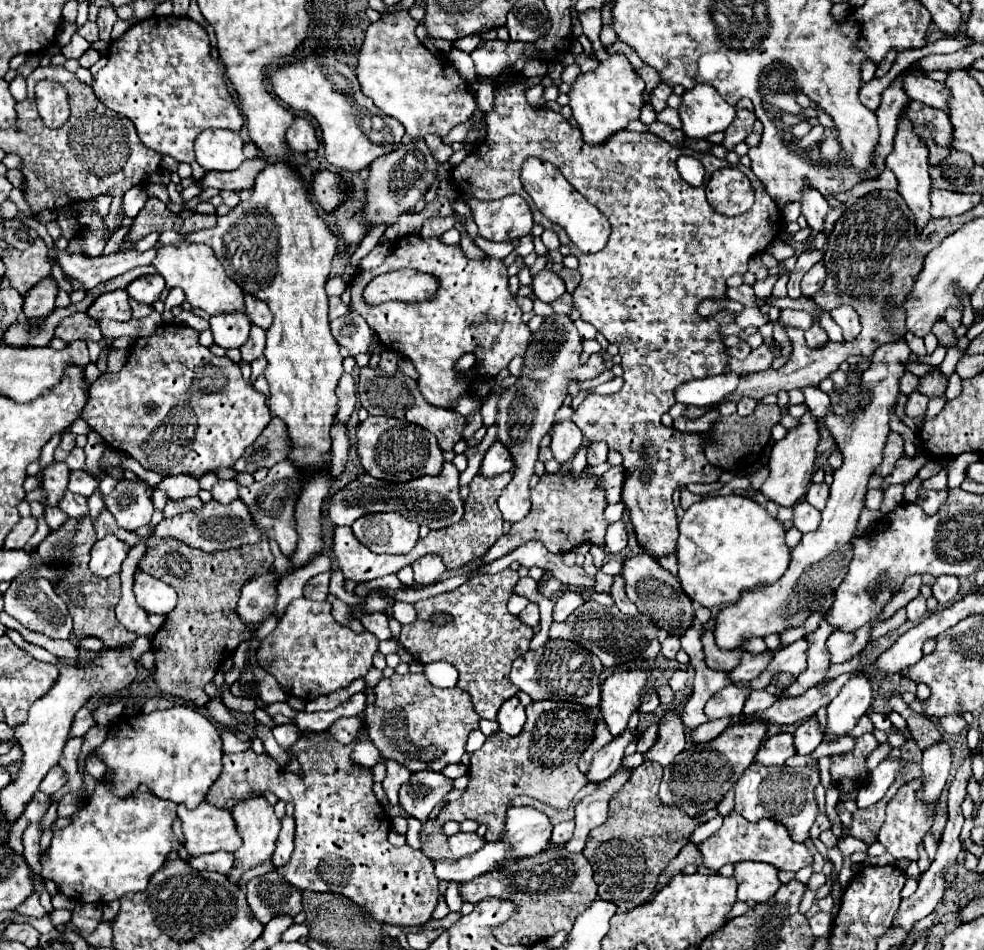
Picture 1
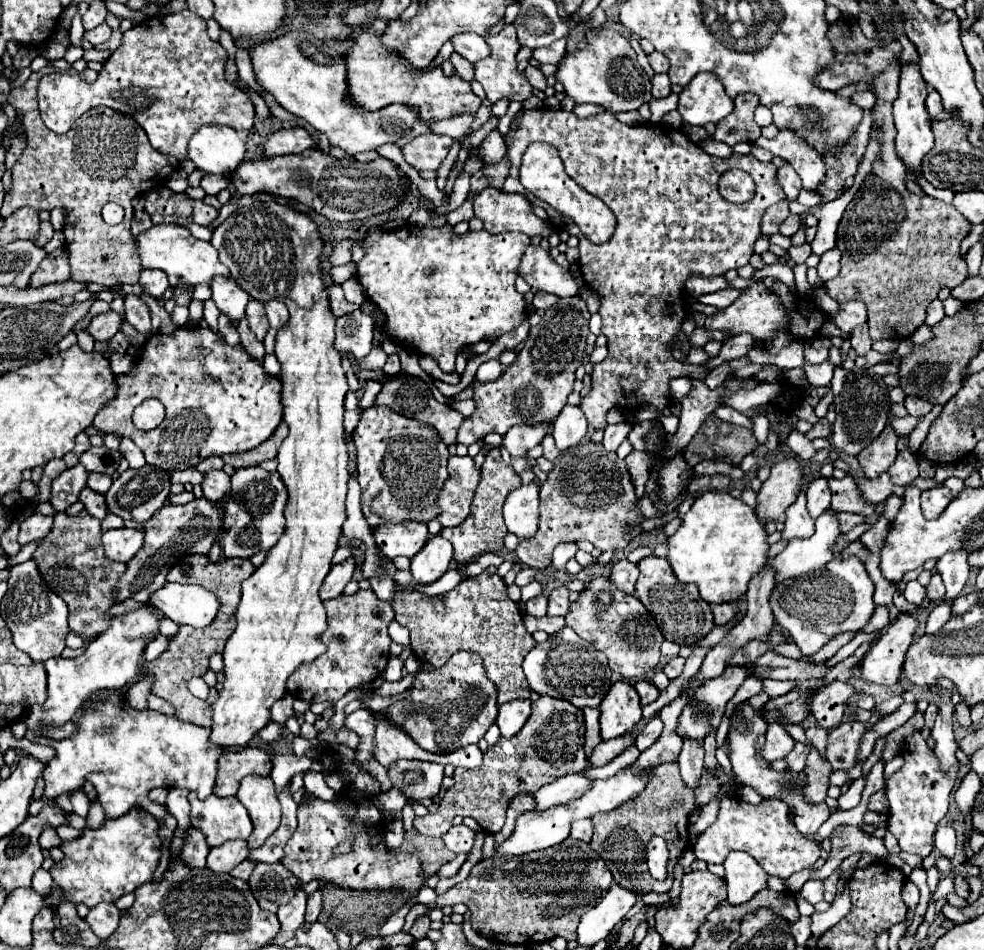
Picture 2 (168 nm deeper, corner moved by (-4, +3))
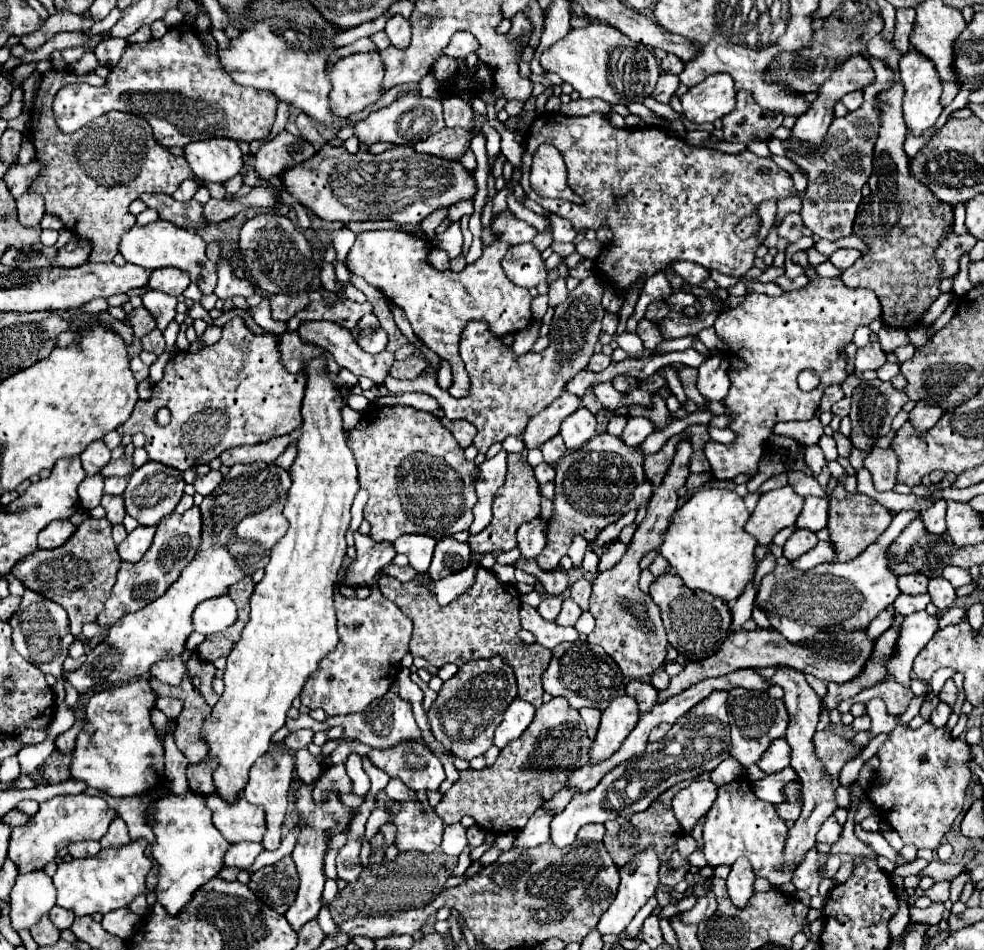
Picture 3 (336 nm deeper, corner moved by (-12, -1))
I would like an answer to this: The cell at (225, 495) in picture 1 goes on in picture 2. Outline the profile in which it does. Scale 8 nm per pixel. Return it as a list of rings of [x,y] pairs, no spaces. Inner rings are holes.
[[[207,471],[203,481],[201,481],[201,489],[203,489],[203,497],[205,499],[221,499],[225,497],[225,491],[229,491],[229,475],[225,471]]]

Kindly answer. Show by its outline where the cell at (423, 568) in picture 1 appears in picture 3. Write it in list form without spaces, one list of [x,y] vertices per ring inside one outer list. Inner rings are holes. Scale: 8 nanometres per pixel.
[[[451,537],[439,539],[427,573],[431,579],[441,579],[441,577],[447,577],[449,573],[465,569],[469,561],[471,561],[471,549],[467,543],[459,543]]]

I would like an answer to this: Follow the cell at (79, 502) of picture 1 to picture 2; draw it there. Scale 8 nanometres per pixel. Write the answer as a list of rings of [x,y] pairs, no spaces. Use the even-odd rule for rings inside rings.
[[[85,487],[85,489],[81,491],[81,501],[85,503],[85,509],[87,509],[93,517],[97,517],[97,519],[105,519],[105,515],[107,515],[105,495],[101,495],[101,493],[97,493],[97,491]]]

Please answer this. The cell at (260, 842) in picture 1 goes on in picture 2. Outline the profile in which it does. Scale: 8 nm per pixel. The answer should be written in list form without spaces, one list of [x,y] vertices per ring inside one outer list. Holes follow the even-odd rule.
[[[249,775],[241,781],[237,799],[247,807],[251,821],[255,825],[253,835],[247,839],[249,847],[261,847],[265,839],[275,833],[281,821],[281,805],[275,793],[275,783],[271,777]]]

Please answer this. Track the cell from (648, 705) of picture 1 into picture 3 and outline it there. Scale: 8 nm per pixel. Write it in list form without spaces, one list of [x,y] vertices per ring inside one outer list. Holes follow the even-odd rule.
[[[629,681],[627,683],[627,695],[633,695],[639,703],[639,711],[651,711],[657,705],[657,689],[651,683],[643,683],[643,681]]]

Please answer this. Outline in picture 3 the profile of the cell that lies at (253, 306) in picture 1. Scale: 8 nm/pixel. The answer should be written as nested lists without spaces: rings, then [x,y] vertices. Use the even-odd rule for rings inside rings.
[[[303,321],[303,323],[299,325],[297,333],[299,333],[301,339],[305,339],[307,343],[319,345],[319,347],[323,347],[325,351],[329,351],[329,353],[333,355],[333,359],[335,359],[341,367],[349,369],[349,371],[355,373],[357,377],[359,377],[359,375],[365,375],[365,377],[373,379],[375,385],[381,385],[381,383],[383,383],[383,379],[387,377],[389,367],[391,367],[391,363],[393,363],[393,359],[395,359],[393,353],[389,353],[389,351],[383,351],[383,353],[377,353],[377,355],[365,353],[361,347],[357,347],[357,343],[355,343],[351,331],[345,329],[345,327],[339,327],[337,323],[329,323],[329,321]]]

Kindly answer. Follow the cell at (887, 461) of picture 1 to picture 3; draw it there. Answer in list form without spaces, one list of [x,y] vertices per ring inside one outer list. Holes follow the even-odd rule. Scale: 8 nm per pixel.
[[[873,447],[865,459],[865,467],[871,471],[873,485],[877,491],[889,491],[895,487],[897,475],[897,453],[891,447]]]

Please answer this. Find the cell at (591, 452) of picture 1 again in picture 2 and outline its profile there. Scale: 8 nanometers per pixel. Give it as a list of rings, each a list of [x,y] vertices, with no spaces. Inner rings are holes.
[[[617,423],[617,425],[607,425],[605,427],[605,437],[603,437],[603,445],[607,451],[617,451],[617,447],[627,439],[627,435],[631,433],[633,425],[631,423]]]

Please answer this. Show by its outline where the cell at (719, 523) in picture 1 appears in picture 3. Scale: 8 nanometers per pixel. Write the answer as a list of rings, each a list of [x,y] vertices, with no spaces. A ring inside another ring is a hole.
[[[715,487],[699,489],[673,513],[673,521],[659,551],[687,587],[707,591],[725,603],[735,601],[753,581],[757,569],[757,541],[745,531],[749,517],[751,515],[743,505],[743,497],[735,491]]]

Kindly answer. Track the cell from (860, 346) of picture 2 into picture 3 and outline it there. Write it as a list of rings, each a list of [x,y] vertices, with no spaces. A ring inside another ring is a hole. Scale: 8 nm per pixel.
[[[873,341],[867,347],[857,349],[857,355],[855,355],[855,371],[857,373],[863,373],[867,369],[879,369],[885,361],[887,361],[887,355],[881,349],[881,343],[879,341]]]

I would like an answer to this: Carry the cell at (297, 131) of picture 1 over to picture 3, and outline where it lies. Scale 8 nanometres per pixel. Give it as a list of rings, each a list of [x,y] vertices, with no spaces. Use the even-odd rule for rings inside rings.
[[[283,131],[273,141],[261,145],[255,155],[255,169],[259,177],[271,179],[277,177],[283,169],[303,163],[313,155],[315,147],[309,141],[305,141],[303,137],[295,137],[289,131]]]

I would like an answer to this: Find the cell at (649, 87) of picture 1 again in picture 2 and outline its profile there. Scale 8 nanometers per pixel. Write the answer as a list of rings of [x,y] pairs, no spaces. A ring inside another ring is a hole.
[[[659,51],[649,55],[649,63],[651,63],[651,69],[655,73],[667,73],[669,71],[669,59],[663,53],[659,53]]]

